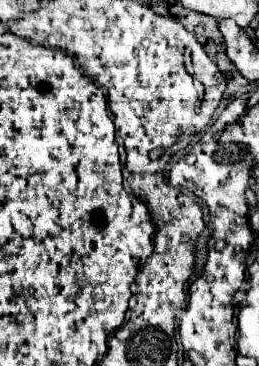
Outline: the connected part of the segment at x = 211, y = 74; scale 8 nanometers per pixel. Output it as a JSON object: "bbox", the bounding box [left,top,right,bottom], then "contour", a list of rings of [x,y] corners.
{"bbox":[193,60,227,114],"contour":[[[203,60],[193,66],[195,66],[195,78],[205,86],[205,98],[201,104],[201,112],[213,114],[215,108],[219,106],[221,94],[227,88],[227,80],[221,74],[221,70],[217,68],[217,64],[213,64],[211,60]]]}

